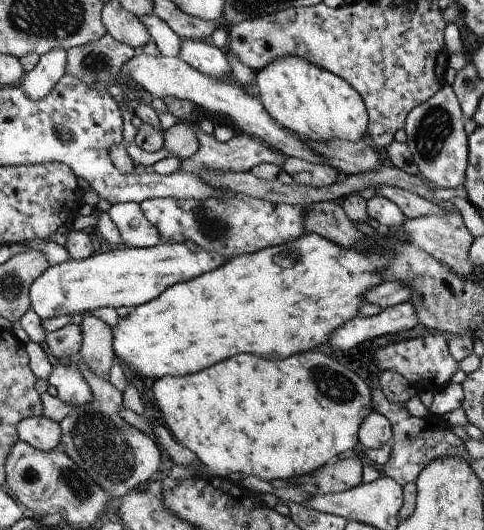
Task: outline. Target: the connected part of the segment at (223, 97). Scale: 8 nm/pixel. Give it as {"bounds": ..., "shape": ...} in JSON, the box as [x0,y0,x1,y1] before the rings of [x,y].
{"bounds":[113,53,327,164],"shape":[[[141,53],[134,55],[120,67],[119,77],[113,84],[119,85],[141,85],[145,91],[149,91],[154,98],[176,97],[180,100],[187,100],[194,103],[200,109],[214,113],[215,116],[226,116],[231,123],[239,127],[241,131],[265,141],[273,149],[282,149],[289,157],[301,158],[310,162],[327,164],[321,156],[302,142],[299,138],[288,134],[263,107],[257,97],[249,97],[242,90],[239,83],[219,83],[209,76],[203,75],[200,71],[193,69],[177,56],[150,56]]]}

